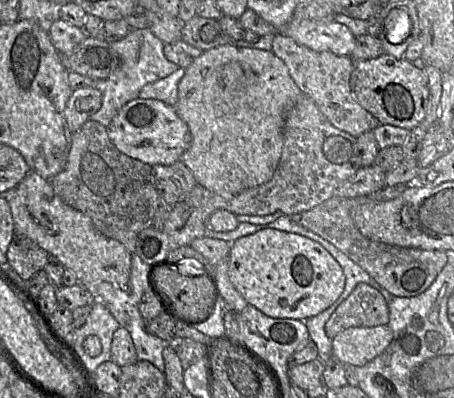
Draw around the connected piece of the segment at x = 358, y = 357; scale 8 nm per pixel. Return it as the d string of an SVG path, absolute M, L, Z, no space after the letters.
M388 324L348 328L331 340L332 359L362 366L379 355L391 340L392 330Z

